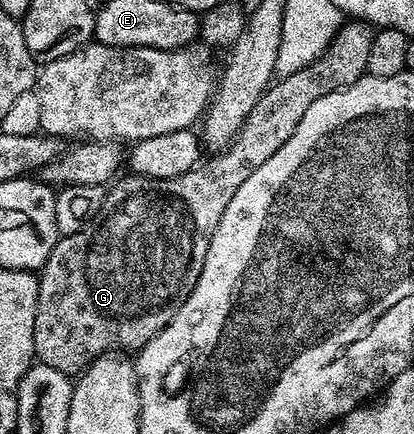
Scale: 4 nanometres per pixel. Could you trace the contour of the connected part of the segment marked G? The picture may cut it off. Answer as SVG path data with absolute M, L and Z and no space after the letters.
M348 19L323 55L309 66L276 79L268 87L257 106L249 110L249 118L245 118L243 128L235 135L230 148L212 155L208 164L200 163L177 178L127 174L124 180L116 179L106 189L99 215L77 234L60 236L38 273L39 293L33 326L33 346L38 363L53 366L53 370L61 370L75 378L99 356L127 350L123 348L141 349L166 328L193 290L221 214L225 214L225 206L229 206L241 182L289 142L293 130L297 130L297 122L305 118L305 110L309 110L317 98L353 86L353 82L367 75L369 50L373 47L375 33L376 29L367 21Z

